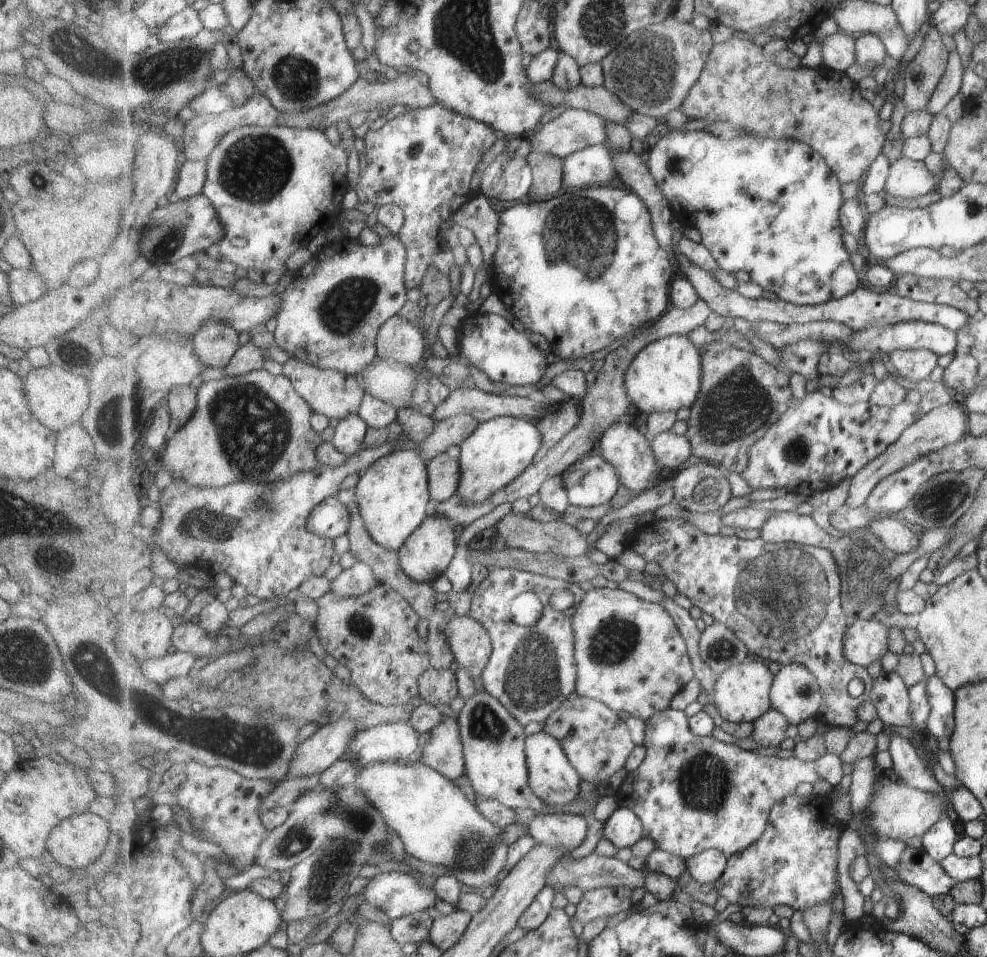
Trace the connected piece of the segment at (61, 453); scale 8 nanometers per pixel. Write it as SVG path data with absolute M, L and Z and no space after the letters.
M71 424L56 434L51 470L58 477L68 478L77 468L83 468L93 458L93 442L79 424Z

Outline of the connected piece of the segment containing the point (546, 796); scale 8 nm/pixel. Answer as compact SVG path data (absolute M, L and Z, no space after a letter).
M541 730L538 733L529 735L526 740L526 755L528 769L530 770L530 785L543 802L548 806L567 806L575 798L581 796L582 774L571 764L570 758L563 750L562 742Z

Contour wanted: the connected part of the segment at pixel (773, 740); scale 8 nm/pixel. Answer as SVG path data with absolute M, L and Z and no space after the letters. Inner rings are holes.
M771 709L754 723L752 738L760 746L775 746L787 738L790 720L779 711Z

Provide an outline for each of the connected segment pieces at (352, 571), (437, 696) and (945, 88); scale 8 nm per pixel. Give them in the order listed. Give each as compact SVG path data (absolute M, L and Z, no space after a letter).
M362 562L341 571L330 581L328 591L342 597L358 597L369 592L380 580L375 576L374 568Z
M431 666L422 674L419 690L425 702L435 706L449 706L457 696L457 678L449 669Z
M951 53L949 66L946 70L946 76L942 78L941 84L931 97L930 104L927 105L925 111L932 115L938 115L944 112L945 106L961 92L963 86L963 64L959 54Z

